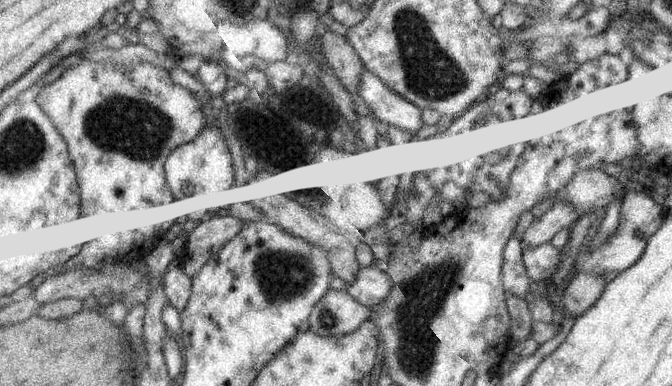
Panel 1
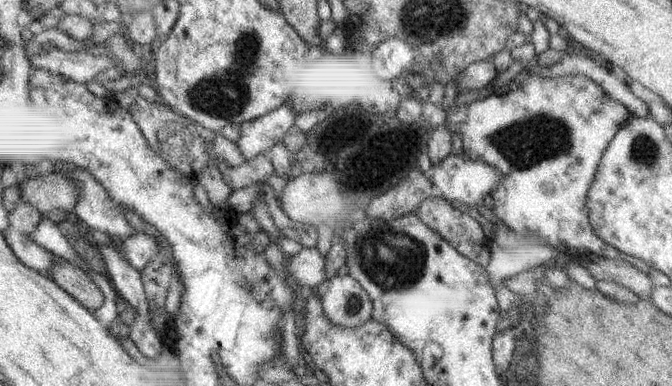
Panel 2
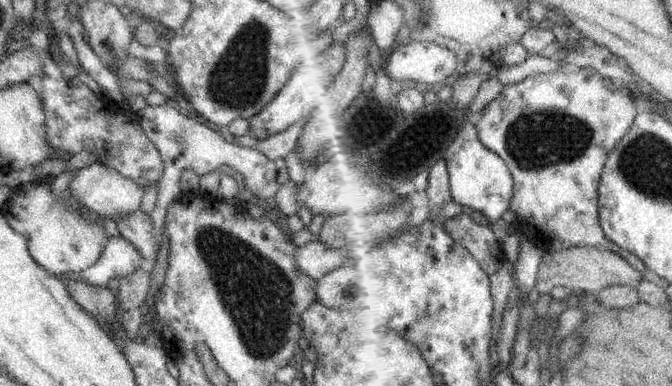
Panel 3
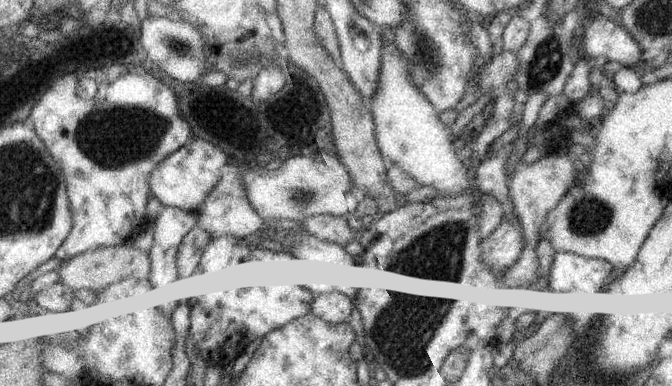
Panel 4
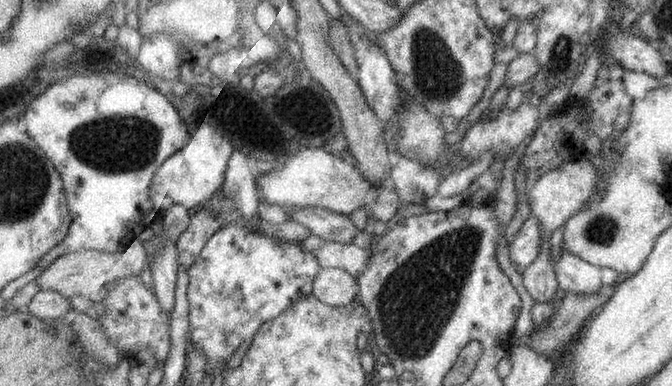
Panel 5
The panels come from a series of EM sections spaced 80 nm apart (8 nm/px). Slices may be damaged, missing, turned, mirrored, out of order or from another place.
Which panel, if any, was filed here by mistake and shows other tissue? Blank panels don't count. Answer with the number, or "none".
none

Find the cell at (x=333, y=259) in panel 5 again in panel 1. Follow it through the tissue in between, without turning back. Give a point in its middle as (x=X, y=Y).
(x=370, y=288)

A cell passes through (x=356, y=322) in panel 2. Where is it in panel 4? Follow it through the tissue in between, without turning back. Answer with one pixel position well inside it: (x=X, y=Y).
(x=334, y=308)

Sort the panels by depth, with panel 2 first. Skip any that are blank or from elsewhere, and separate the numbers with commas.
2, 1, 3, 5, 4

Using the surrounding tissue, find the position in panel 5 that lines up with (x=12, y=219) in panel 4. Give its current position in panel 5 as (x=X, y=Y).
(x=4, y=221)

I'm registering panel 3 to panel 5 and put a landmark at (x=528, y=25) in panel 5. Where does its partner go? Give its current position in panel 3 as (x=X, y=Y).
(x=143, y=28)

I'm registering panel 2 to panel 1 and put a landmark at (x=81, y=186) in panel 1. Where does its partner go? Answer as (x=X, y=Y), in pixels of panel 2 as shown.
(x=585, y=195)

